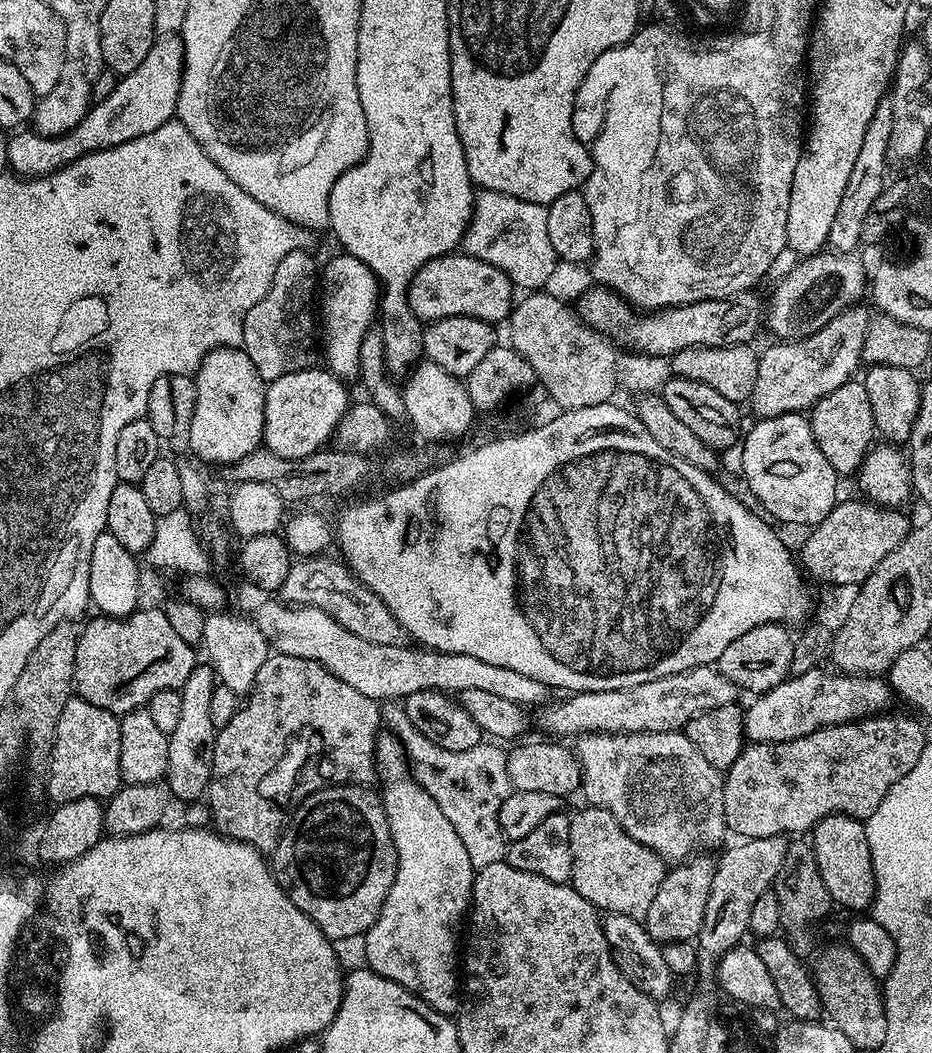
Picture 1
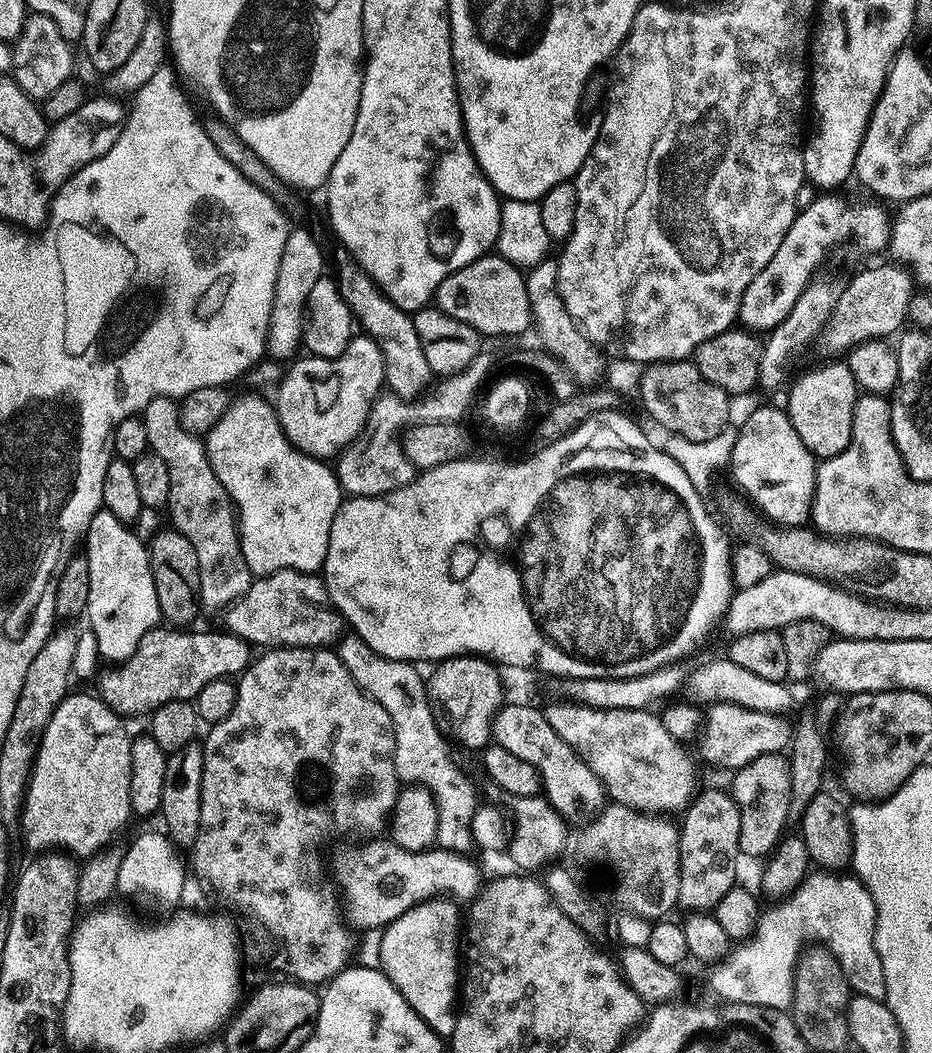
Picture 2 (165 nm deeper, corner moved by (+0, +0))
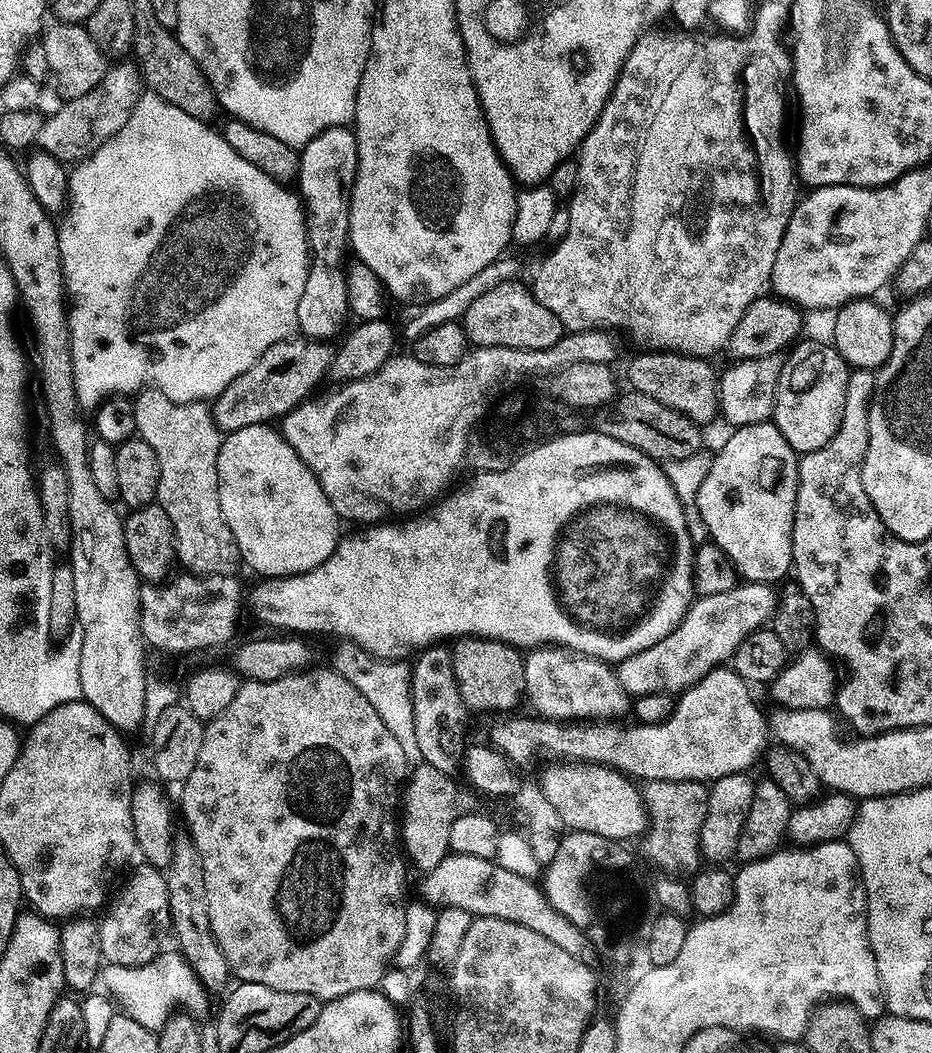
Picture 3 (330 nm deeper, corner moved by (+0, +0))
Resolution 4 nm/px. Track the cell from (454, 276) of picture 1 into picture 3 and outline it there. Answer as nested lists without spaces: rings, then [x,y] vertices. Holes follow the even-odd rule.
[[[507,282],[496,284],[493,289],[486,290],[474,302],[470,304],[462,317],[464,333],[468,336],[469,345],[477,348],[489,348],[490,346],[506,346],[507,348],[529,348],[530,350],[542,350],[558,343],[566,335],[566,329],[562,322],[538,298],[533,294],[531,287],[527,283],[516,284],[517,282]]]

